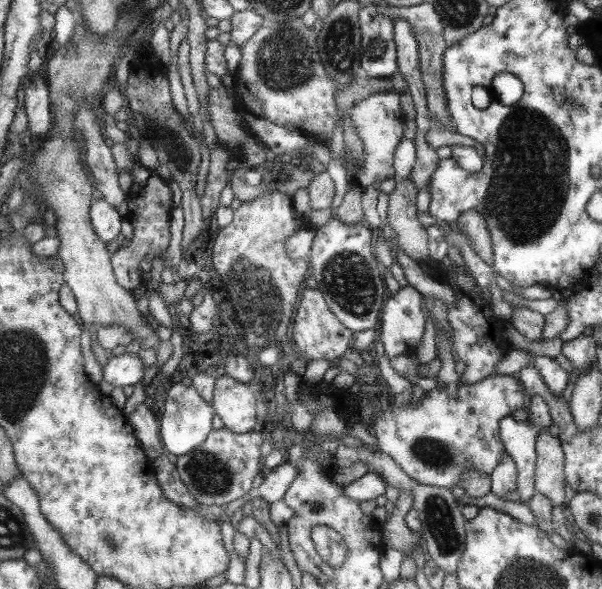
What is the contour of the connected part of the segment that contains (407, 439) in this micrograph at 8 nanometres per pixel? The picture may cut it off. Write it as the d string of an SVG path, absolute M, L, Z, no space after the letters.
M488 376L476 384L458 384L456 396L450 396L446 388L433 388L426 393L420 404L402 405L387 409L376 416L371 424L371 432L378 439L378 450L388 453L398 466L412 479L421 485L449 488L458 486L466 475L468 467L492 476L498 463L505 458L507 449L501 439L501 420L513 414L520 407L527 407L528 394L518 376Z

